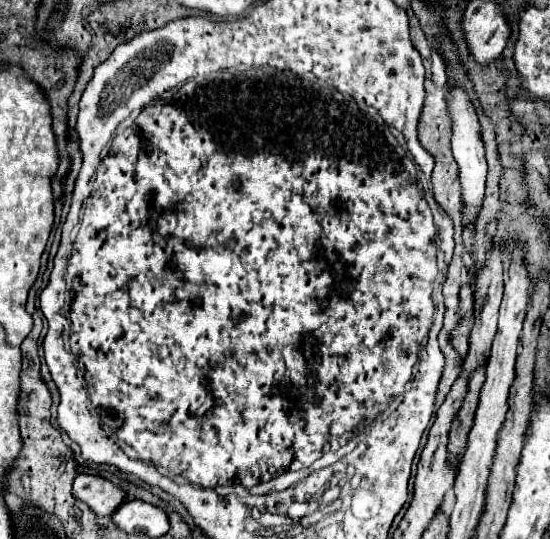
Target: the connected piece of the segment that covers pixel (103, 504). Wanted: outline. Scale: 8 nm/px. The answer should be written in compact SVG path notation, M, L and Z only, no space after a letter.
M93 475L75 477L73 497L85 501L97 515L109 515L127 501L127 493L121 487L113 485L109 479Z

